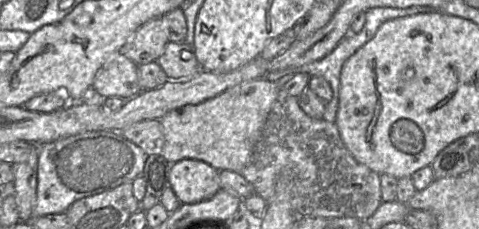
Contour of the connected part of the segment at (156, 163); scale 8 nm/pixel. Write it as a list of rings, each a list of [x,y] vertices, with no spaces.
[[[161,154],[149,155],[142,173],[146,182],[146,193],[141,201],[141,209],[148,211],[160,203],[164,190],[169,185],[169,174],[173,163]]]

